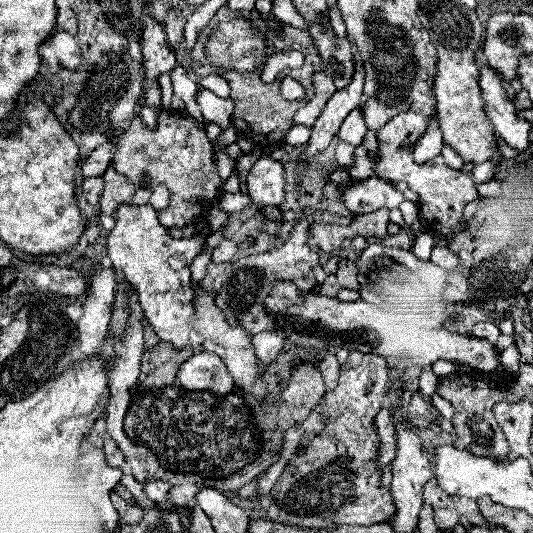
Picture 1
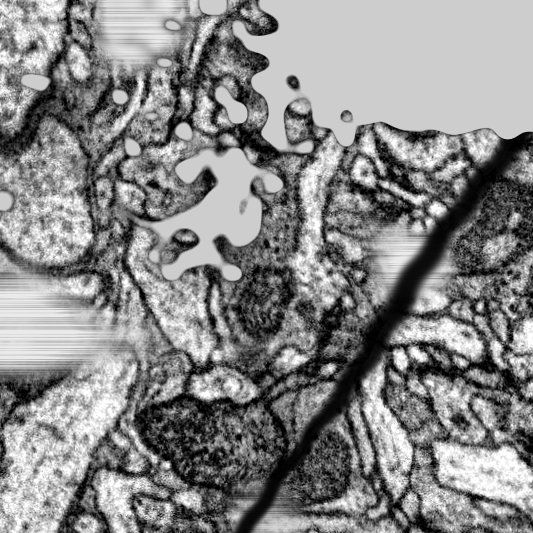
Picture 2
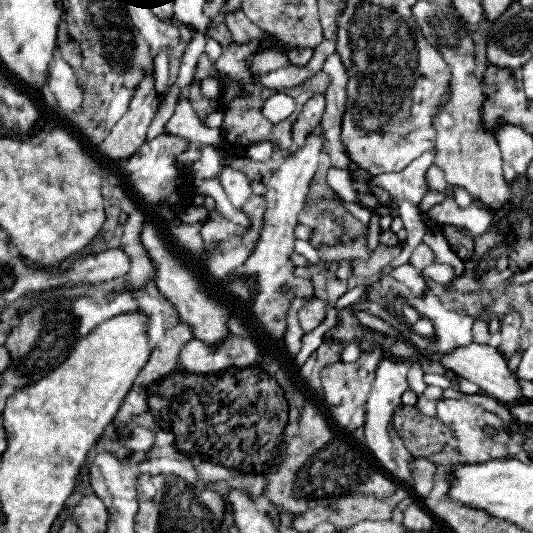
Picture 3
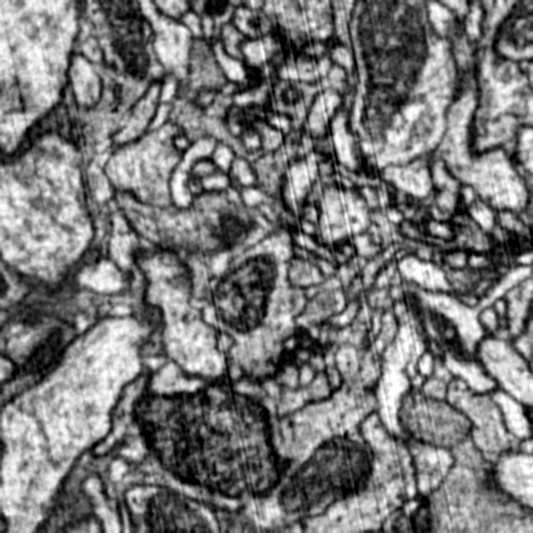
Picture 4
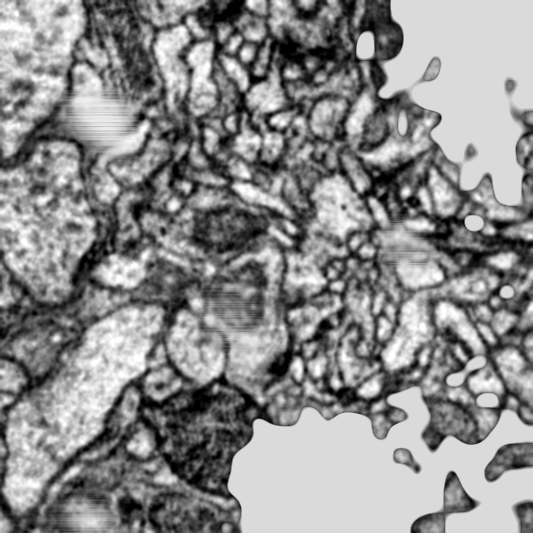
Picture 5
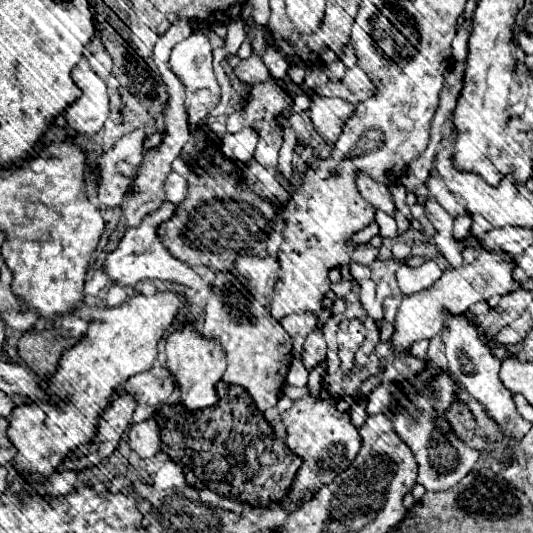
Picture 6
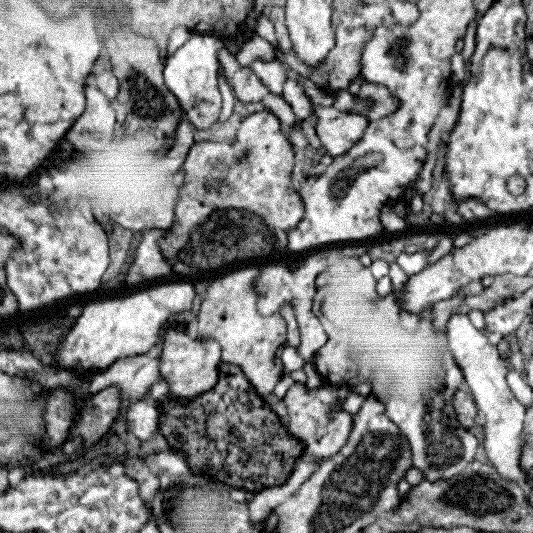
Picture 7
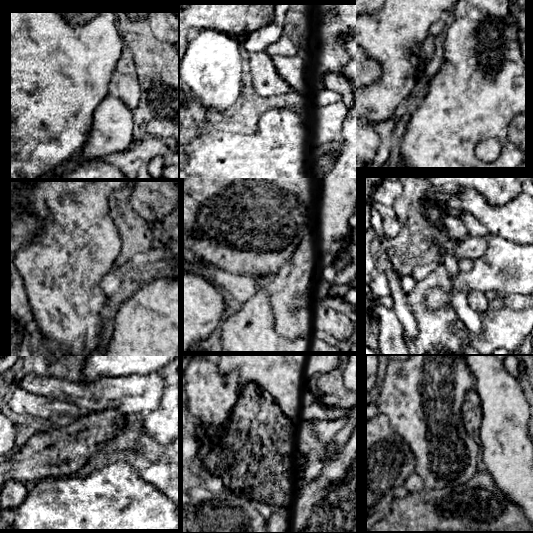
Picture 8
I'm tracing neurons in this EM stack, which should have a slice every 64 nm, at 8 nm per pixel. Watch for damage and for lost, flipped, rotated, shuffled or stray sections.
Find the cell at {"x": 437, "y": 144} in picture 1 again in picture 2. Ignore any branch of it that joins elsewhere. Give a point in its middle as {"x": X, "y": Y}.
{"x": 458, "y": 164}

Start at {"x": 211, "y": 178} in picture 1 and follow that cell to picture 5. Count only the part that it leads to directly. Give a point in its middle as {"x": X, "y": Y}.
{"x": 133, "y": 173}

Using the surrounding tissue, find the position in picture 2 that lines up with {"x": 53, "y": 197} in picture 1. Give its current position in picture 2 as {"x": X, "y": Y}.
{"x": 60, "y": 201}

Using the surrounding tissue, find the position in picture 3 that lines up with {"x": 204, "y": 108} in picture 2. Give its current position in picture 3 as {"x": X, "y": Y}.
{"x": 184, "y": 114}

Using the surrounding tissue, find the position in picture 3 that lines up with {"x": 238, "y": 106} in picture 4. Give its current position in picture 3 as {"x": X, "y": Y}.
{"x": 227, "y": 117}

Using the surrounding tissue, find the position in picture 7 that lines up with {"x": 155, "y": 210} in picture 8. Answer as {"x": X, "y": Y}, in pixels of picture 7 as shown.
{"x": 143, "y": 225}

